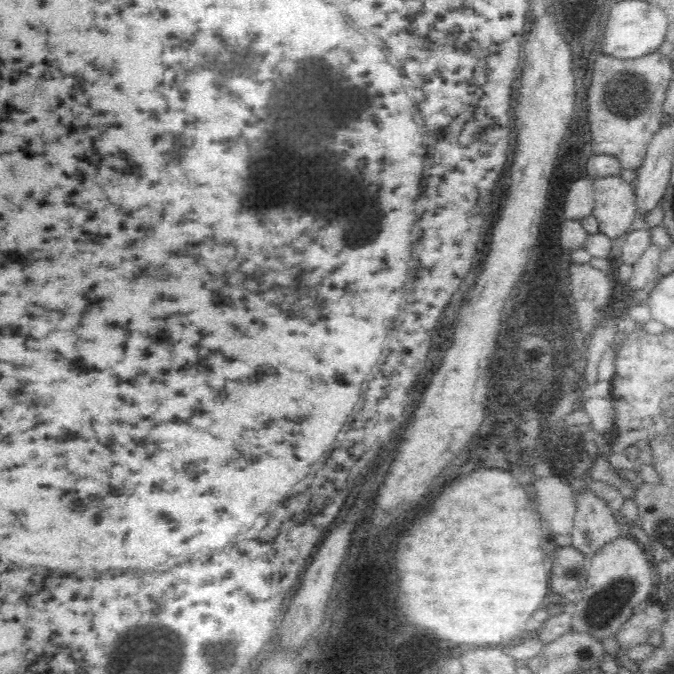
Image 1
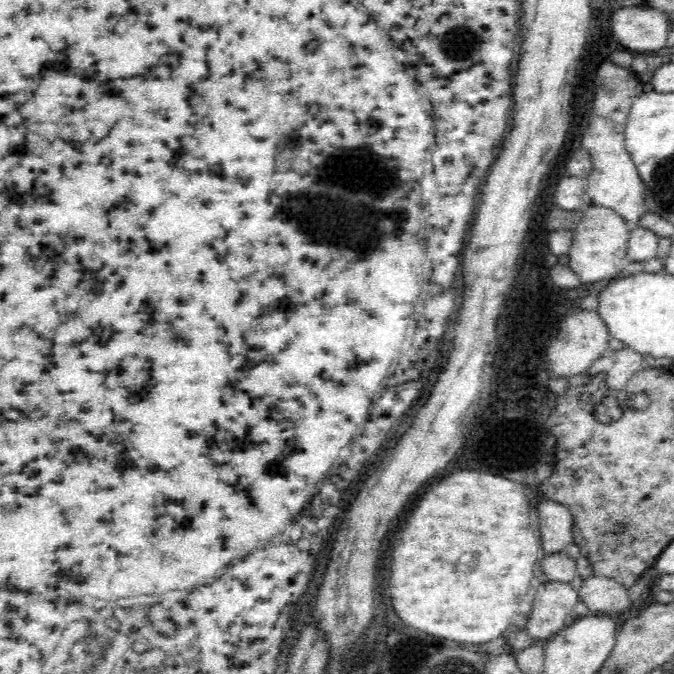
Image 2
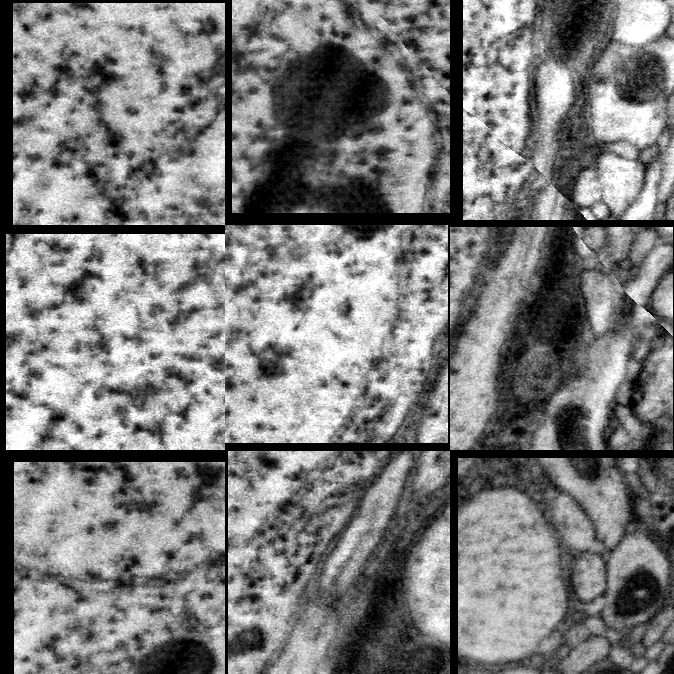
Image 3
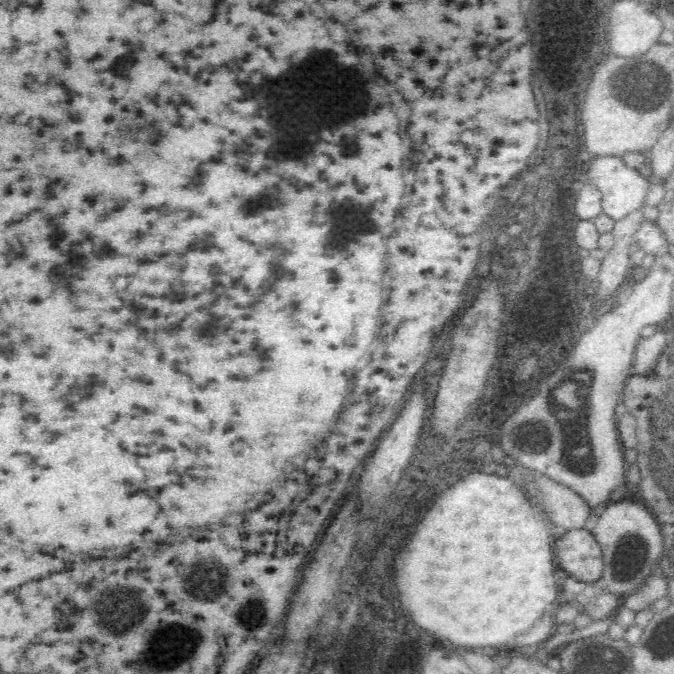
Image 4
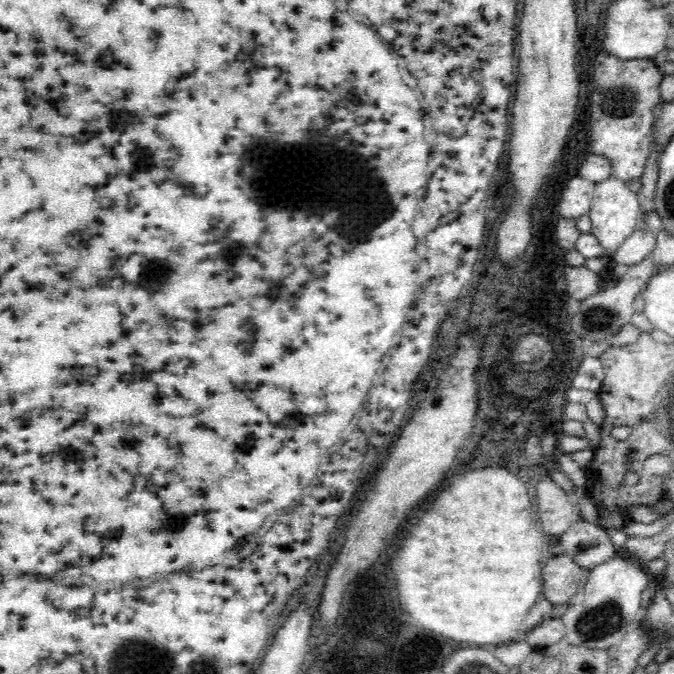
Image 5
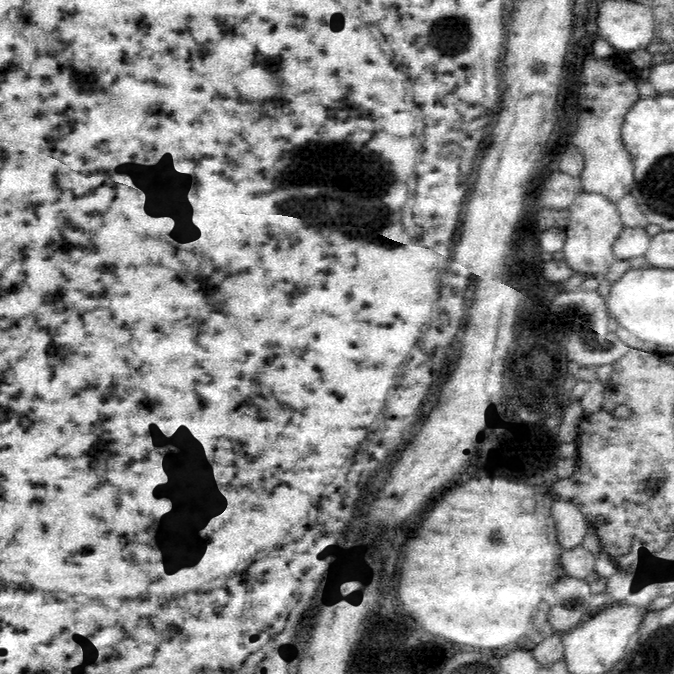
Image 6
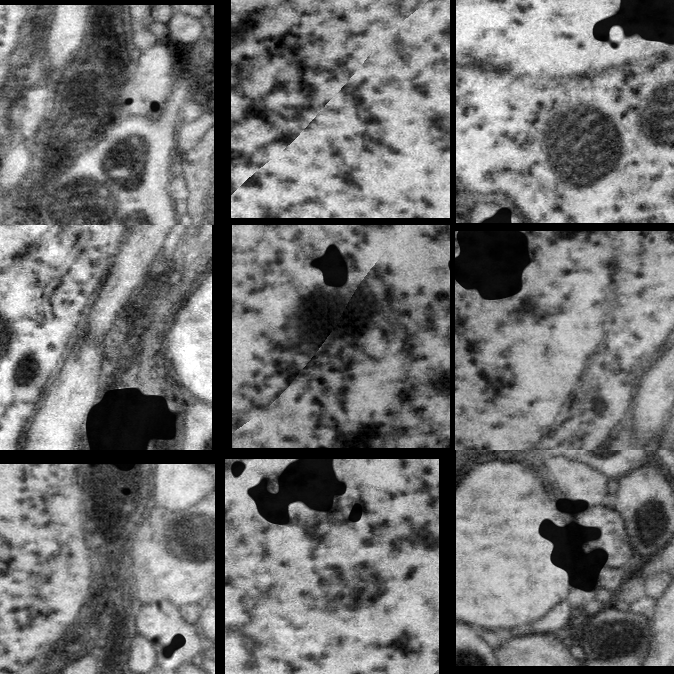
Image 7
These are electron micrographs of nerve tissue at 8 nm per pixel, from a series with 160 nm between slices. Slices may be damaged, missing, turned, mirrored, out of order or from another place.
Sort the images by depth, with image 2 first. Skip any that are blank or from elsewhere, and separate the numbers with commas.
2, 6, 5, 1, 3, 4, 7

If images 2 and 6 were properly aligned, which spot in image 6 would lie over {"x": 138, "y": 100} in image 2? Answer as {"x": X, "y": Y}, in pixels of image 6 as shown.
{"x": 125, "y": 96}

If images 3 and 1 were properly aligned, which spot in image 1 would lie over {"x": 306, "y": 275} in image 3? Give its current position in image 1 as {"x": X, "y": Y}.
{"x": 300, "y": 275}

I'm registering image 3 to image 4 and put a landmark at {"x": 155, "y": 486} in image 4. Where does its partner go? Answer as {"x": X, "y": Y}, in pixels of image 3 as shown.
{"x": 176, "y": 505}

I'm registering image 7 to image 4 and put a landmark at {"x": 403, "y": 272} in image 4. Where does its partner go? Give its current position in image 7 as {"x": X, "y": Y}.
{"x": 640, "y": 269}

